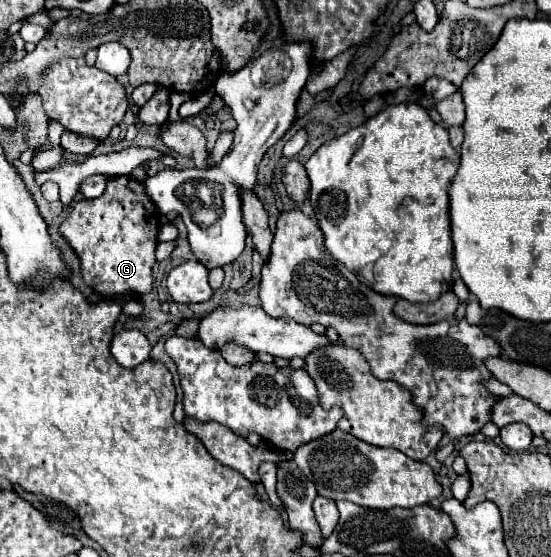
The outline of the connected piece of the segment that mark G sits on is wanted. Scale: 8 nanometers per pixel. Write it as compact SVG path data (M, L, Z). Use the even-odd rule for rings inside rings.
M131 175L111 177L101 197L77 201L59 231L79 255L85 283L101 297L115 299L151 291L159 215L145 195L143 183Z

